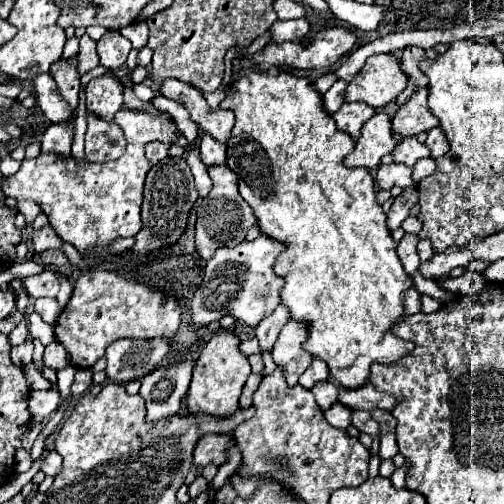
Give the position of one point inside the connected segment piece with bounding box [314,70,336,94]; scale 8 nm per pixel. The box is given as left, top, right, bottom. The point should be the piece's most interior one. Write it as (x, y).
(326, 80)

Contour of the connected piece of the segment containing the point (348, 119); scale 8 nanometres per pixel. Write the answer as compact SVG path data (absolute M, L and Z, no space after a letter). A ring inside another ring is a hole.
M344 102L340 106L340 110L336 114L332 114L332 118L336 120L336 126L342 132L348 132L352 138L360 136L360 128L366 120L370 120L376 114L376 108L368 106L368 104L348 104Z

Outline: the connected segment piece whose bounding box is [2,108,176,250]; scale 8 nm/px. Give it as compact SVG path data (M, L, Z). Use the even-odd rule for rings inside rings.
M122 108L114 116L114 122L124 130L124 136L128 140L128 154L122 154L118 162L76 162L74 156L46 152L34 160L22 160L22 166L14 176L2 178L4 196L16 198L18 202L32 200L40 204L56 234L62 240L74 244L78 250L104 246L114 238L138 234L142 228L142 186L150 166L148 158L144 156L144 146L148 140L172 142L176 134L176 124L168 114L154 118L146 112Z

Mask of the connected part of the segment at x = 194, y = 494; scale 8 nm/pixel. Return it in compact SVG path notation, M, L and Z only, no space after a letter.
M196 476L196 480L188 486L188 494L190 494L190 498L194 500L194 498L198 498L206 488L208 488L208 480L206 480L204 476Z

